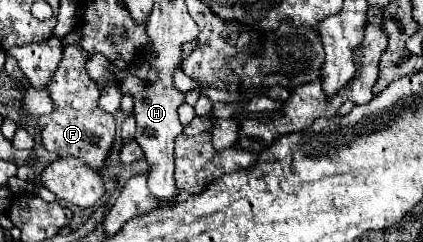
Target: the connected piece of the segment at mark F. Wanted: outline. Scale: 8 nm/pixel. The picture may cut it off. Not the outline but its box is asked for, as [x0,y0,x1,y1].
[38,45,114,171]

